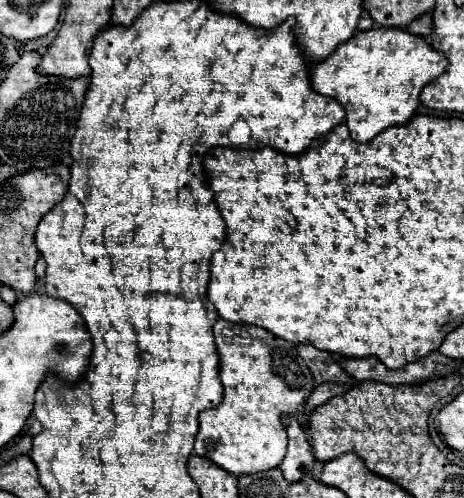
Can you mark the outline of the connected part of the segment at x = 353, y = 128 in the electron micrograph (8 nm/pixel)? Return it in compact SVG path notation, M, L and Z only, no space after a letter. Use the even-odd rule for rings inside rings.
M374 27L368 31L358 31L346 43L338 45L332 55L318 61L312 67L312 87L318 89L320 95L334 97L346 109L346 125L350 129L350 137L360 143L372 141L378 133L392 125L404 125L420 107L420 91L432 79L436 79L448 67L448 57L442 51L436 51L424 37L408 33L398 27Z

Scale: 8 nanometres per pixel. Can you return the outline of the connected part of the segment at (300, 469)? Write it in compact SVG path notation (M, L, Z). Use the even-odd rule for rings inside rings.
M282 415L282 423L288 431L288 451L280 465L286 481L298 481L304 473L312 471L314 455L310 451L310 443L300 427L296 415Z

